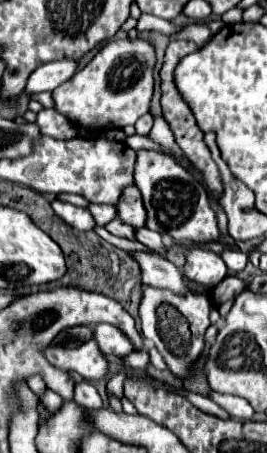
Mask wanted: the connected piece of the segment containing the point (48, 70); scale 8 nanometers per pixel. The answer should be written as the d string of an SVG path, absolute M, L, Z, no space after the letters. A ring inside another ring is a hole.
M62 59L62 61L52 61L46 65L40 65L28 79L26 93L42 93L42 91L54 91L60 87L64 81L68 81L76 73L78 63L72 59Z

